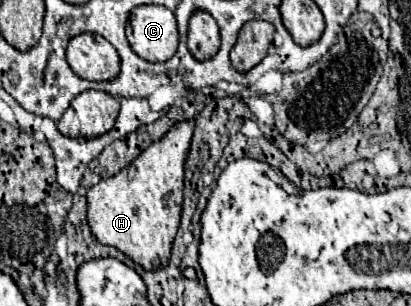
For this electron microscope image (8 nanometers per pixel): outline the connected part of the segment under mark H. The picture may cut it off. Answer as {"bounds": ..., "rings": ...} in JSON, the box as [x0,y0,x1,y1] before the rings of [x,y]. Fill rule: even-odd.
{"bounds":[86,120,194,270],"rings":[[[194,120],[174,124],[158,142],[152,142],[116,176],[100,180],[86,194],[92,234],[102,244],[118,248],[148,270],[162,268],[170,260],[172,242],[180,224],[184,162],[190,152],[192,132]]]}

